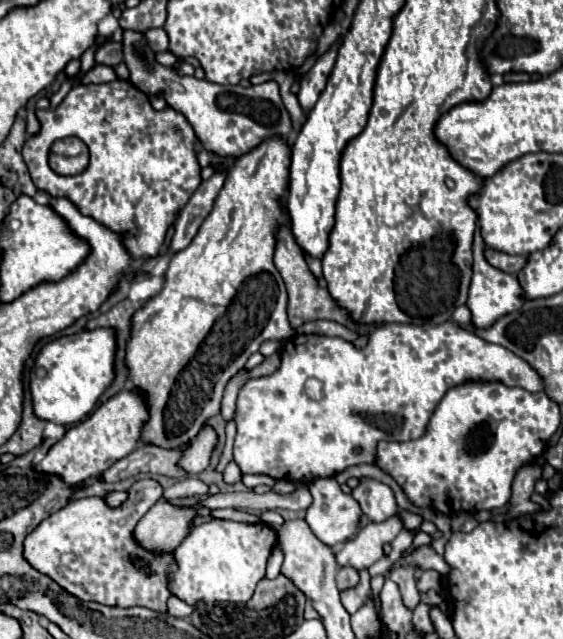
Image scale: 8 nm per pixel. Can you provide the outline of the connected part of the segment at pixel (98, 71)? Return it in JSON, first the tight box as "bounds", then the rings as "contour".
{"bounds":[80,65,117,84],"contour":[[[96,65],[82,77],[80,84],[100,84],[112,82],[115,79],[117,79],[117,76],[112,67]]]}

